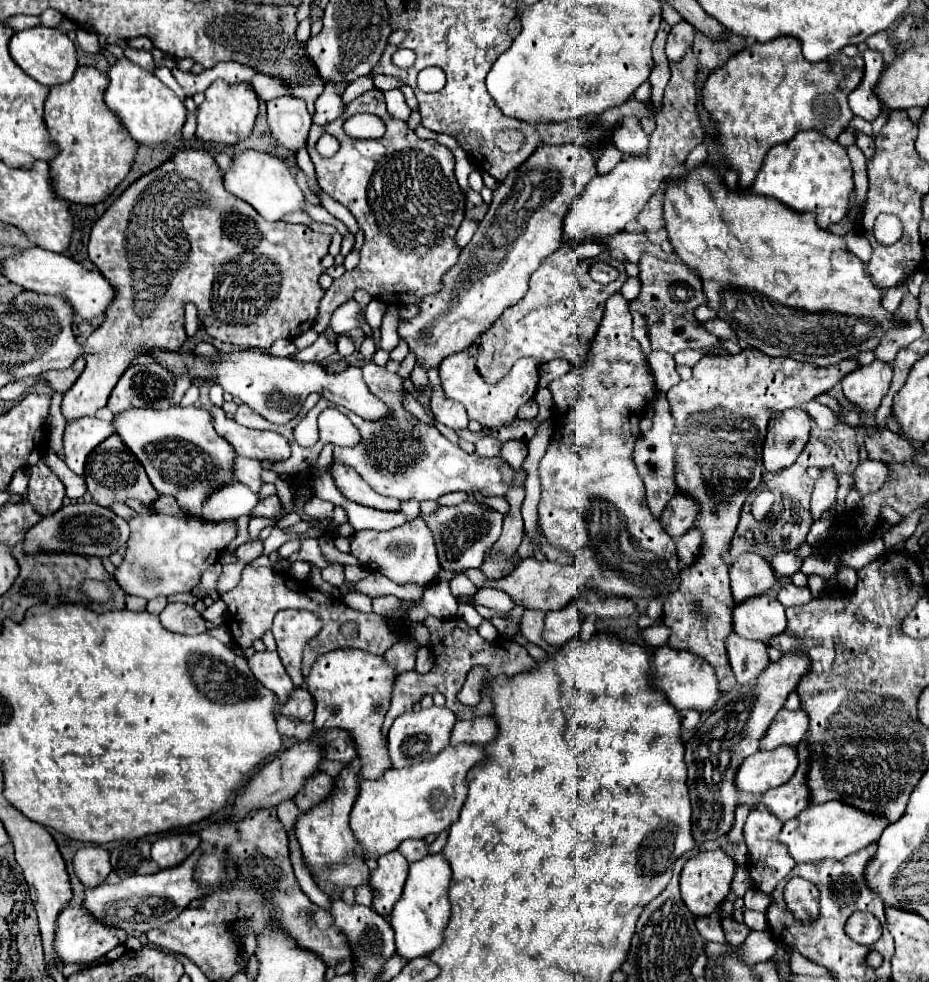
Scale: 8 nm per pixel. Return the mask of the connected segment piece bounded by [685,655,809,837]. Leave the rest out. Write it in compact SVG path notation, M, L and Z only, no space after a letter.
M783 655L781 661L771 663L761 673L757 683L745 685L737 699L705 715L695 727L691 739L687 739L687 787L693 817L711 817L711 823L717 823L717 837L727 835L735 821L735 807L739 797L739 789L735 787L735 773L741 761L759 751L759 741L767 733L775 715L783 709L789 693L797 687L805 671L809 671L809 659L805 655Z

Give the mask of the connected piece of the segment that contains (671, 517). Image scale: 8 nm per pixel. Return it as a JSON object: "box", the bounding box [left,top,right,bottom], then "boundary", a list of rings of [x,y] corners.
{"box":[661,495,701,539],"boundary":[[[677,495],[677,499],[669,503],[669,511],[665,511],[665,515],[661,517],[661,525],[673,539],[677,539],[695,527],[693,523],[699,515],[701,505],[695,499],[691,499],[689,495]]]}

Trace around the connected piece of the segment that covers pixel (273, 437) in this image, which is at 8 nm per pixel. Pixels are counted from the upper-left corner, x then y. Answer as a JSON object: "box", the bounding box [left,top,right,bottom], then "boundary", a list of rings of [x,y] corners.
{"box":[211,407,289,463],"boundary":[[[211,407],[211,417],[217,435],[221,435],[225,441],[231,443],[237,455],[251,457],[251,459],[261,459],[269,463],[285,461],[289,459],[289,443],[283,435],[275,431],[255,431],[247,429],[223,413],[221,407]]]}

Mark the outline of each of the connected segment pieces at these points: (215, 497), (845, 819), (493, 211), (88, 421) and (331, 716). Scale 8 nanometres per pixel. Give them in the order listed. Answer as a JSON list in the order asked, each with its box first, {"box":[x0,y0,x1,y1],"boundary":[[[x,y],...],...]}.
[{"box":[201,481,259,521],"boundary":[[[239,481],[225,483],[203,501],[201,517],[207,521],[239,519],[243,515],[251,515],[251,509],[257,503],[259,503],[257,493],[253,493],[245,483]]]},{"box":[779,799,889,863],"boundary":[[[833,799],[827,803],[811,805],[805,811],[801,811],[795,819],[785,821],[783,831],[779,833],[779,841],[787,845],[789,853],[793,855],[797,863],[817,861],[817,859],[827,859],[827,857],[843,859],[845,855],[851,855],[875,843],[887,825],[889,825],[889,819],[885,815],[867,813],[849,803]]]},{"box":[399,143,595,371],"boundary":[[[567,143],[537,147],[537,151],[523,165],[519,165],[501,183],[497,183],[493,189],[493,203],[485,219],[477,227],[471,243],[461,251],[457,263],[441,279],[443,287],[439,293],[421,299],[419,313],[409,321],[399,323],[399,337],[409,345],[409,351],[415,355],[417,363],[425,365],[425,371],[439,367],[443,359],[469,347],[477,335],[485,331],[485,327],[495,323],[497,315],[515,305],[527,293],[531,273],[563,241],[563,219],[569,213],[569,207],[595,175],[595,155],[589,151],[589,147]]]},{"box":[63,417,113,475],"boundary":[[[81,417],[67,423],[63,433],[67,467],[73,473],[83,475],[83,463],[87,455],[93,451],[93,447],[97,447],[97,443],[101,443],[101,439],[107,439],[113,433],[113,425],[97,417]]]},{"box":[307,649,397,779],"boundary":[[[337,649],[321,655],[307,677],[307,689],[317,701],[315,721],[317,729],[339,727],[349,731],[357,747],[357,759],[361,761],[361,779],[381,779],[391,769],[387,751],[387,737],[381,731],[385,713],[391,703],[391,691],[397,673],[383,657],[361,651],[361,649]]]}]

